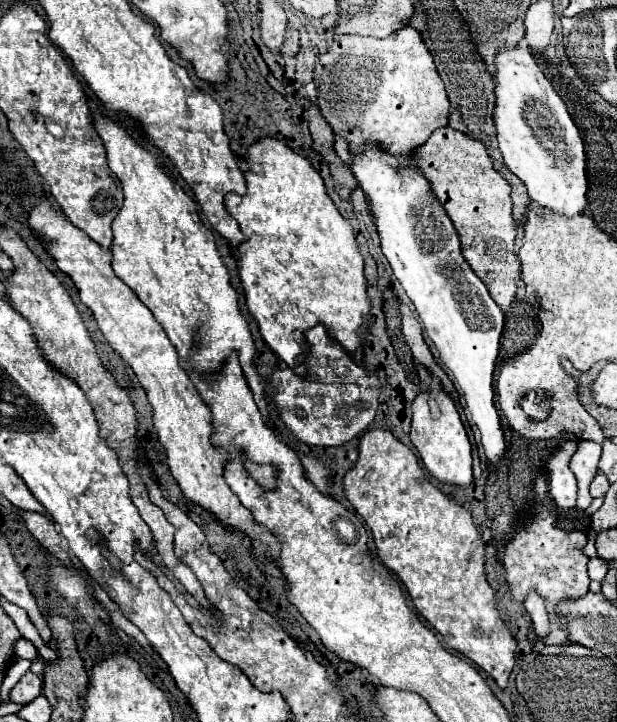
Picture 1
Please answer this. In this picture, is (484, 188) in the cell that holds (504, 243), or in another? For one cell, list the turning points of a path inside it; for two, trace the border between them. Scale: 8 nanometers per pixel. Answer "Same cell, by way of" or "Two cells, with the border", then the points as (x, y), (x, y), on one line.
Same cell, by way of (508, 242)

